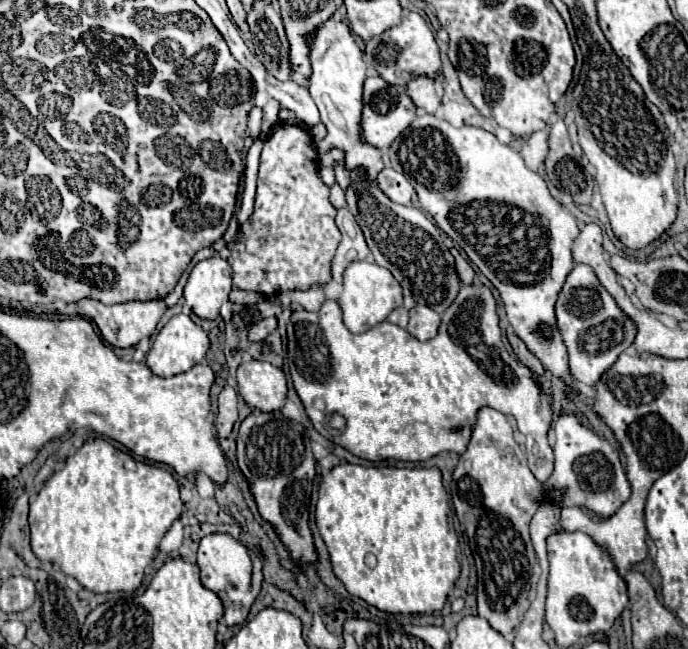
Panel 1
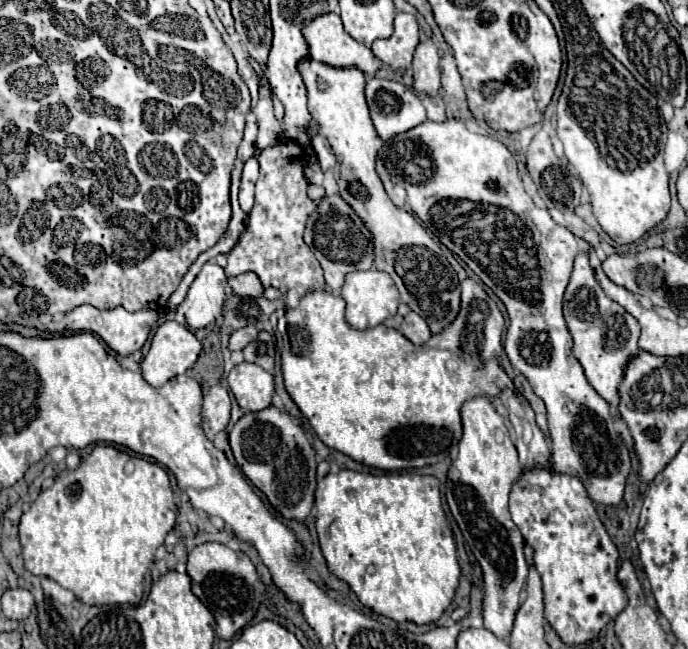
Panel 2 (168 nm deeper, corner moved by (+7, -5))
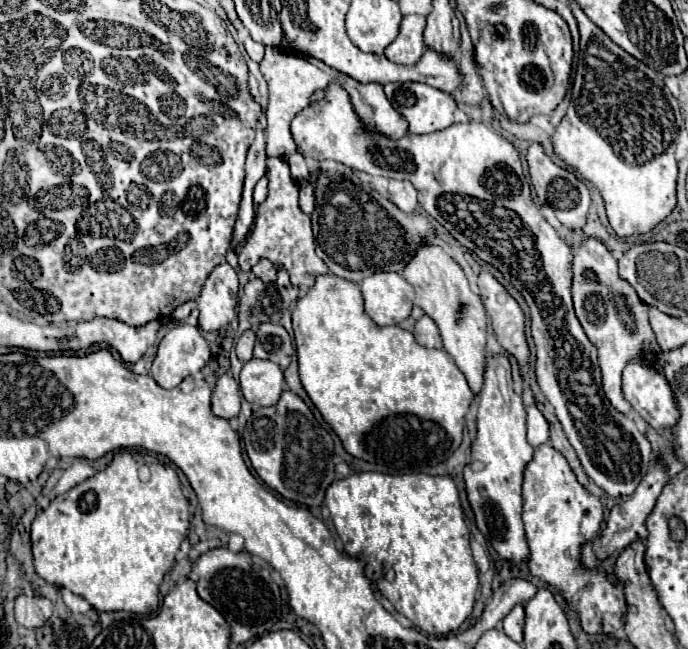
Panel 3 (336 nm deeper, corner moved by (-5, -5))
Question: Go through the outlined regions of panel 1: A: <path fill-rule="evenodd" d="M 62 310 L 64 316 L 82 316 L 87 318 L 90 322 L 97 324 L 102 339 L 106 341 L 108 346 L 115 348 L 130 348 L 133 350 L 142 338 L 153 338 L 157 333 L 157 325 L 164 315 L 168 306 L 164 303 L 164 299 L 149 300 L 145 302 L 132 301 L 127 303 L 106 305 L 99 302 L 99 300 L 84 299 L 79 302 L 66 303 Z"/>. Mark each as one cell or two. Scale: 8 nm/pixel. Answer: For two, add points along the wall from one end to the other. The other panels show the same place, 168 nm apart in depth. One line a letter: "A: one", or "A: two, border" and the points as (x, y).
A: one

